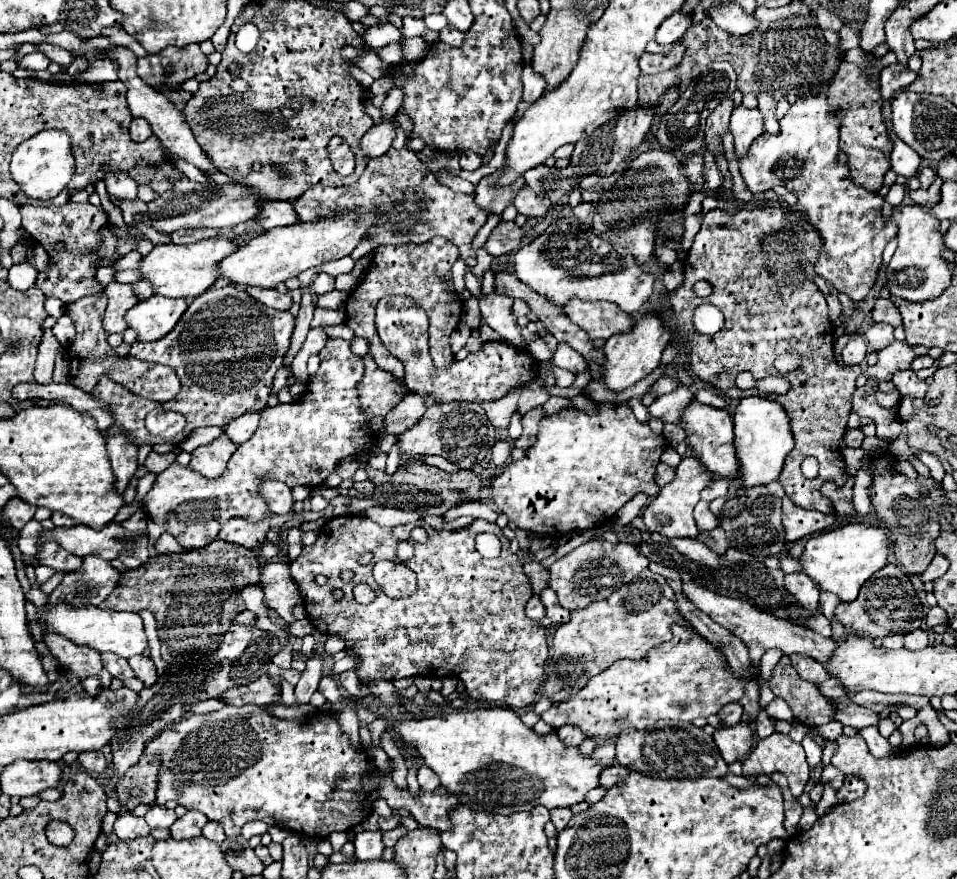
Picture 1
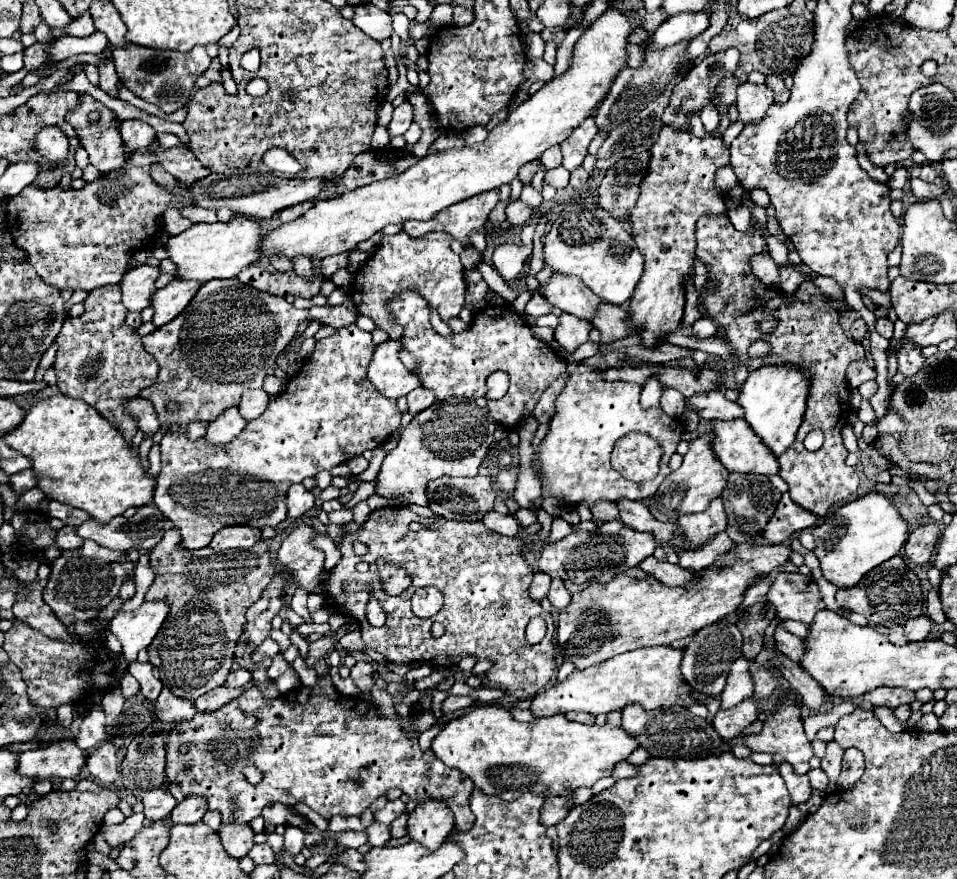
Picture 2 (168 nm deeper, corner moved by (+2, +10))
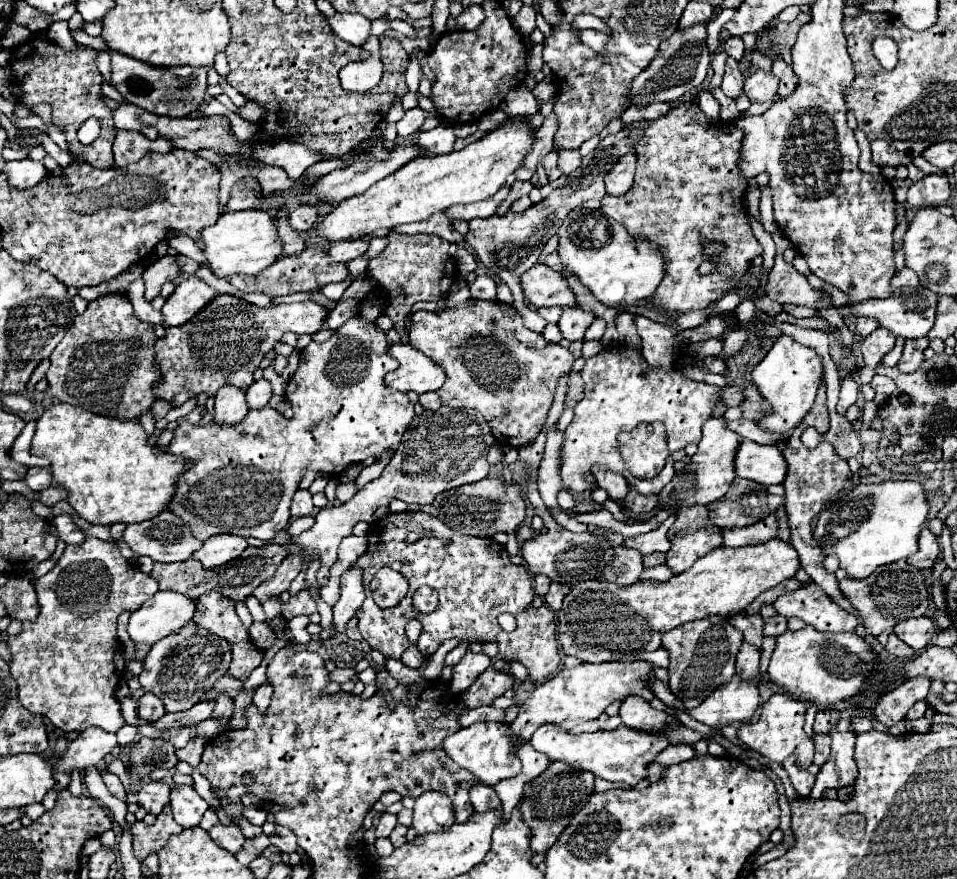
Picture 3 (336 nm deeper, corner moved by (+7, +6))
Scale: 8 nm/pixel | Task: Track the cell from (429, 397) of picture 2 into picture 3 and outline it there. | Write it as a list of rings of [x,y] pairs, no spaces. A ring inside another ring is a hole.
[[[426,392],[426,394],[422,394],[418,402],[420,402],[426,410],[438,410],[438,408],[442,406],[442,400],[440,400],[440,396],[438,396],[436,392]]]

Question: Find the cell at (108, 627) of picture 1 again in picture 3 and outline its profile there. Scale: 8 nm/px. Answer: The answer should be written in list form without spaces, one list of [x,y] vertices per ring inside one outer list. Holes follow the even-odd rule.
[[[172,590],[156,592],[146,604],[132,612],[128,634],[136,644],[156,644],[158,640],[180,632],[196,610],[196,602]]]

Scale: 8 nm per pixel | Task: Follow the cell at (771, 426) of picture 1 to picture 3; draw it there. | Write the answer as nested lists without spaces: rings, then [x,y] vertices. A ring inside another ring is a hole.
[[[782,334],[772,350],[766,354],[766,358],[752,370],[752,380],[760,394],[774,406],[774,412],[766,414],[760,420],[760,426],[770,432],[778,434],[790,434],[798,422],[806,416],[806,412],[812,408],[812,402],[816,398],[816,390],[820,382],[824,380],[824,366],[822,358],[814,348],[798,344],[794,338]]]

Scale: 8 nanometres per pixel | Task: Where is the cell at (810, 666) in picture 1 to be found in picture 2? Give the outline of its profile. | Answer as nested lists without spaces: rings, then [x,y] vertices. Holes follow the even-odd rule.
[[[777,628],[775,642],[777,642],[777,648],[795,662],[799,662],[801,656],[805,656],[805,640],[783,630],[783,628]]]

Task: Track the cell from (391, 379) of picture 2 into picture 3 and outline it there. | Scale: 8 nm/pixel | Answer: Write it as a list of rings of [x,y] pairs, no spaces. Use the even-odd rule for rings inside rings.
[[[392,344],[390,356],[400,362],[400,368],[386,376],[386,386],[400,392],[432,392],[440,390],[446,376],[444,370],[426,354],[412,348],[410,344]]]

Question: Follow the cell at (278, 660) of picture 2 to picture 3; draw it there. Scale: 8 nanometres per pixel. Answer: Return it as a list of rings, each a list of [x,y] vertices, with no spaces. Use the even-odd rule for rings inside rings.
[[[266,682],[264,686],[260,686],[260,688],[256,690],[256,694],[254,694],[254,698],[252,698],[254,706],[256,706],[258,710],[262,710],[262,714],[268,710],[270,696],[272,696],[272,686],[270,686],[270,682]]]

